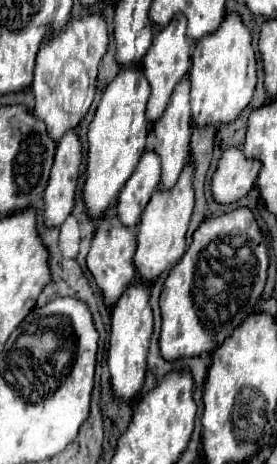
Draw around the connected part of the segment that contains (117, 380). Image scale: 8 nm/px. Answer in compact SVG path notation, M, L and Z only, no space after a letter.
M134 282L124 290L118 302L112 306L112 332L110 332L110 350L108 350L108 368L110 368L110 382L116 396L130 400L138 394L144 384L146 374L146 354L152 336L152 310L148 304L150 286L144 282Z

